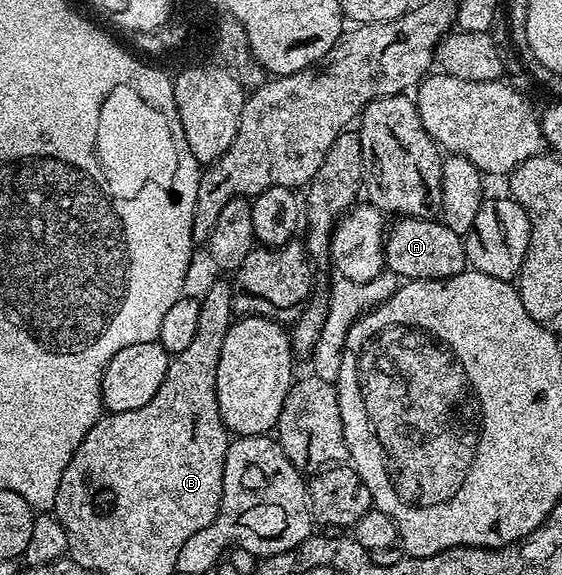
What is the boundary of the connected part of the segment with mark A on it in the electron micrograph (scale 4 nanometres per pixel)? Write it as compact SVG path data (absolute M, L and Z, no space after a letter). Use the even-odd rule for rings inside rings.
M402 216L398 223L391 225L388 230L388 269L396 272L403 280L437 280L451 278L467 269L466 244L463 235L452 232L451 228L441 221L421 222L418 216Z

